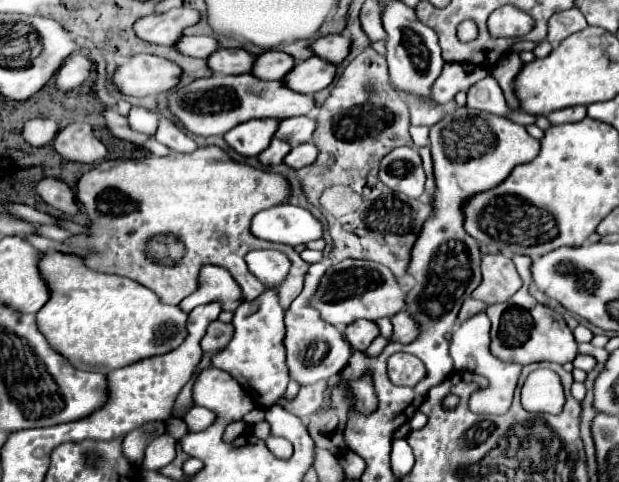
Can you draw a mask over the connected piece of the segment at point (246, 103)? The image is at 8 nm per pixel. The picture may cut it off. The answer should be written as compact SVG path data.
M216 74L212 78L202 78L170 92L170 110L178 120L182 120L182 124L192 134L198 134L198 136L216 136L216 134L222 136L230 128L252 118L278 116L284 120L292 116L304 116L304 114L310 114L312 108L314 108L314 102L310 96L290 90L284 82L266 82L256 78L254 74L252 76Z

